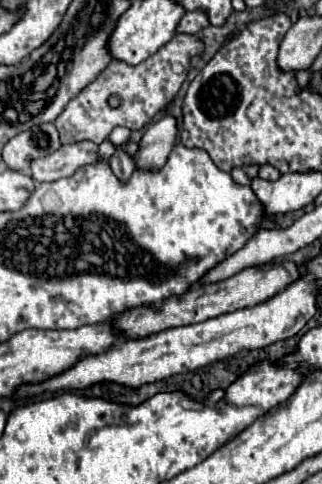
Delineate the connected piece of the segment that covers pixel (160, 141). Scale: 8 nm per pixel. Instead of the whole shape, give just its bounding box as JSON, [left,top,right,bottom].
[134,115,178,169]

